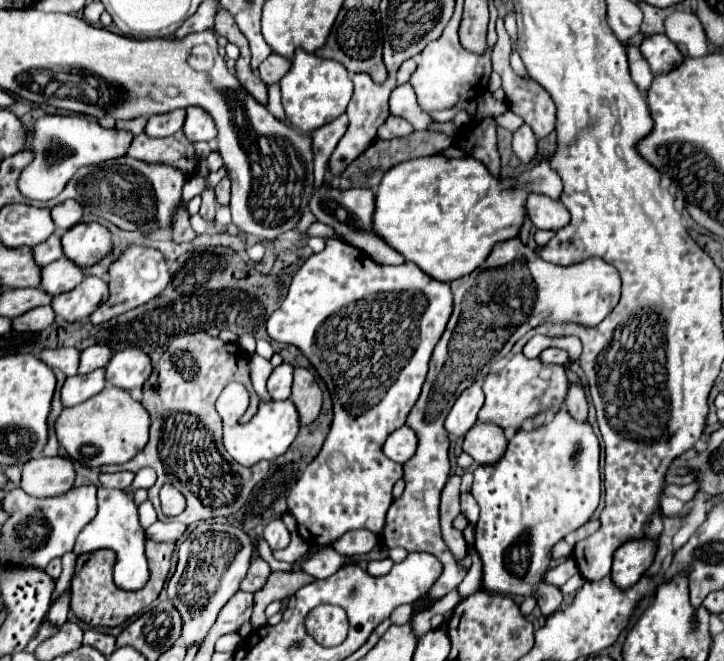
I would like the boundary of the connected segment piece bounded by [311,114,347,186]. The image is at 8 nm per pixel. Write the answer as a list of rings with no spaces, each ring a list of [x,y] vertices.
[[[339,116],[337,120],[329,122],[327,126],[321,126],[319,130],[315,130],[313,136],[313,152],[315,152],[315,184],[323,184],[323,174],[329,162],[331,152],[335,150],[337,142],[341,140],[341,136],[347,130],[347,116]]]

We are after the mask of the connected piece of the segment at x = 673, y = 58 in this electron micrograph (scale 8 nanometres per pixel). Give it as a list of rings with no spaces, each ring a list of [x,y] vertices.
[[[655,34],[645,38],[641,44],[641,54],[647,60],[653,76],[667,74],[683,62],[683,54],[665,34]]]

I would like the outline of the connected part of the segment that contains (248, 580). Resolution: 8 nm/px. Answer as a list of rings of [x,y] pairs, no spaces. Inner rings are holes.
[[[253,556],[251,564],[249,564],[249,570],[247,570],[247,576],[241,580],[241,590],[257,592],[265,584],[269,574],[271,574],[269,564],[265,560],[261,560],[259,556]]]

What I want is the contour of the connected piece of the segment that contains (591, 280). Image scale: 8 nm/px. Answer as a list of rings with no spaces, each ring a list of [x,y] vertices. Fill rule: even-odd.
[[[515,236],[495,244],[483,268],[475,268],[471,274],[451,282],[451,290],[455,296],[451,320],[433,350],[421,396],[407,414],[405,422],[417,434],[417,452],[403,464],[405,492],[393,500],[381,532],[381,540],[387,548],[399,546],[409,554],[427,552],[443,564],[439,580],[425,596],[429,602],[441,600],[447,592],[459,586],[467,572],[465,568],[459,568],[449,546],[443,542],[439,526],[439,498],[451,470],[449,434],[443,428],[451,406],[459,394],[475,382],[477,372],[489,364],[493,356],[501,354],[511,340],[511,328],[513,334],[519,330],[517,338],[521,338],[543,322],[579,322],[595,326],[617,306],[621,280],[617,270],[599,258],[567,268],[545,262],[539,254],[535,254],[535,250],[527,248],[519,236]]]

